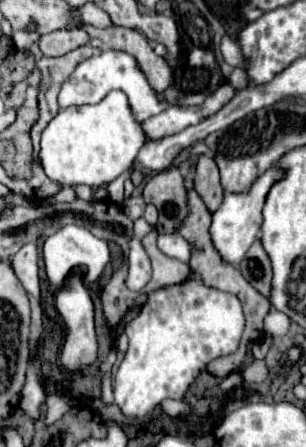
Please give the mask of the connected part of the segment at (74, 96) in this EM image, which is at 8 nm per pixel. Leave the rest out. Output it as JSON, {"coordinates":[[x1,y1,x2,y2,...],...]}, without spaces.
{"coordinates":[[101,52,97,56,87,58,85,62,81,62,73,74,67,78,67,82,61,86,59,92,59,106,61,108,69,108,69,106,83,106,83,104,97,104,99,100,103,100,111,90,121,90,127,94,129,104,133,108,137,108,137,120,143,122,159,112,163,112,167,108,165,102,157,100,157,94,153,92,153,88,149,86,145,74,141,72,141,68,137,66,135,58,125,54,125,52]]}

